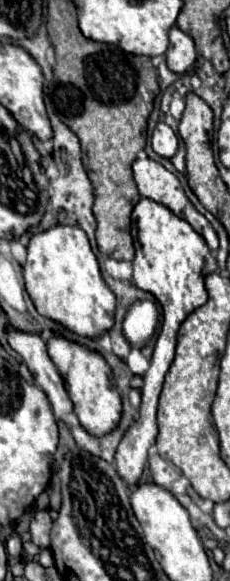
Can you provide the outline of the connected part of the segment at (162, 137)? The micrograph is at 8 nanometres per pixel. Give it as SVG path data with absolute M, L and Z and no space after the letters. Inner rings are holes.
M157 122L153 138L151 138L151 146L159 156L173 158L177 152L177 146L179 146L179 138L165 122Z

